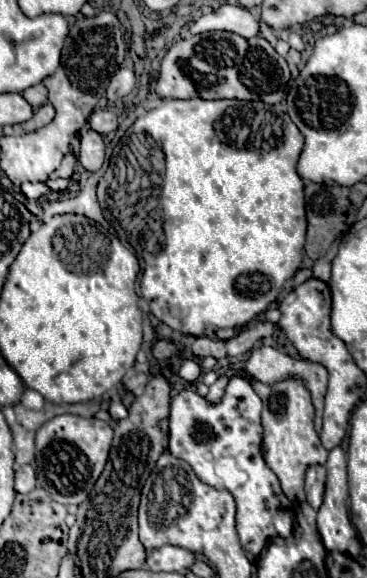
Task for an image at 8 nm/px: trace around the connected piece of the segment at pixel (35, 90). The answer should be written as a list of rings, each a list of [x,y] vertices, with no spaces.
[[[37,83],[37,85],[29,87],[29,89],[25,89],[21,95],[23,95],[33,107],[41,107],[41,105],[47,101],[47,89],[45,89],[43,83]]]

